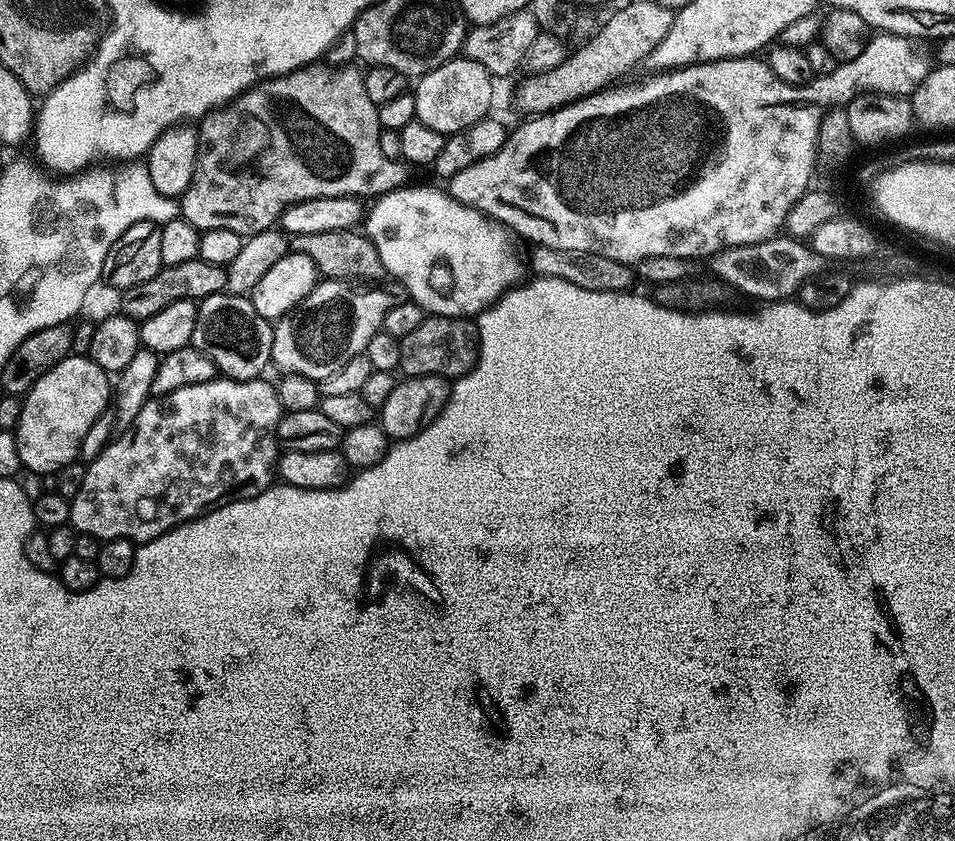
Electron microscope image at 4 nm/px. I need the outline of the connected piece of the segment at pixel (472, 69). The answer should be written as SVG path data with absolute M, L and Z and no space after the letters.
M467 58L447 60L415 81L416 120L443 134L474 126L474 122L485 119L491 113L488 111L492 108L492 84L494 78L486 66L478 66L478 62Z

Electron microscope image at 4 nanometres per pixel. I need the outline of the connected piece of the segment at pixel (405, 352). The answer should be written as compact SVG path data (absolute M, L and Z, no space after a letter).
M425 315L422 326L417 326L410 334L400 337L400 359L399 371L405 377L409 376L443 376L455 378L464 376L476 364L476 358L480 354L480 341L476 335L476 325L471 319L458 316L434 316Z

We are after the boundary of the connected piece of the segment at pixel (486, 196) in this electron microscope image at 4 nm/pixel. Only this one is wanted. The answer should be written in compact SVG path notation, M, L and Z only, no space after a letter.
M876 34L864 45L856 58L844 63L837 63L835 70L825 76L813 75L808 84L787 84L782 82L770 70L767 62L760 58L741 58L739 60L709 60L698 64L690 64L687 68L674 68L652 74L649 80L641 84L621 83L619 86L606 88L575 100L566 108L557 108L554 112L545 112L538 116L525 119L521 128L513 127L508 134L508 141L502 146L499 154L490 154L490 158L482 158L482 162L474 162L474 166L466 166L466 170L458 170L452 180L447 181L446 191L458 202L489 216L511 230L517 237L525 236L536 246L550 246L554 250L578 250L590 254L602 254L602 258L614 258L614 262L622 262L629 266L639 265L648 256L683 256L712 258L721 249L744 247L747 244L762 243L775 237L785 227L788 211L798 202L798 198L809 191L812 171L818 165L818 126L822 122L825 110L843 108L855 96L865 92L886 94L887 96L911 97L919 84L930 74L924 69L924 60L916 50L909 37L891 34Z

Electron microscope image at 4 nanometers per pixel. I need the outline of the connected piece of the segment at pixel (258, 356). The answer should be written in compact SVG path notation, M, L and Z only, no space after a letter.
M227 290L210 294L199 301L194 322L194 334L191 347L202 350L210 362L214 362L217 373L230 380L254 380L265 375L264 367L272 364L272 329L273 325L258 310L254 310L247 295L236 295Z

